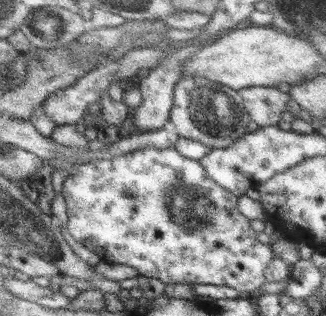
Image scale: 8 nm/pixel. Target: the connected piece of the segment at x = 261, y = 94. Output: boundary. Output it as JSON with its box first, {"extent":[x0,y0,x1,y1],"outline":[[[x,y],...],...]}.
{"extent":[238,87,290,127],"outline":[[[248,87],[238,90],[243,109],[258,127],[277,126],[290,96],[276,87]]]}

